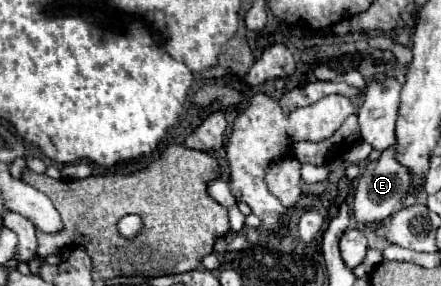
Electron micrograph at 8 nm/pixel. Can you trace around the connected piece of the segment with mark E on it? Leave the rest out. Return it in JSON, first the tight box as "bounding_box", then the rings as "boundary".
{"bounding_box":[352,147,412,225],"boundary":[[[394,147],[386,149],[382,157],[378,161],[370,161],[360,175],[360,183],[356,187],[352,208],[354,219],[364,225],[380,223],[382,219],[390,217],[394,211],[398,211],[404,205],[404,199],[408,197],[410,187],[412,187],[412,175],[408,173],[406,167],[402,167],[396,161]]]}

